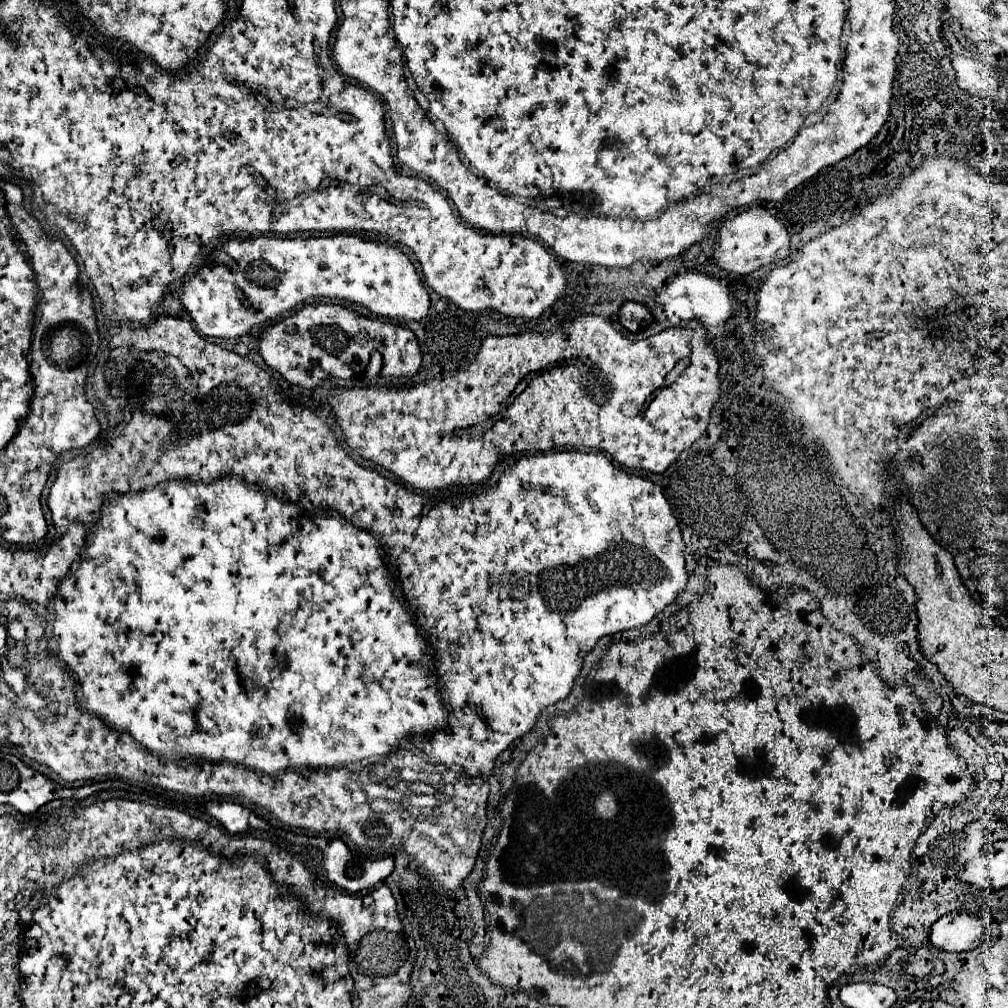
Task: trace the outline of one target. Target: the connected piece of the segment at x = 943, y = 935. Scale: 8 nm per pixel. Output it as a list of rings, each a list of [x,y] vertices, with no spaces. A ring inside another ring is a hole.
[[[966,912],[942,916],[932,924],[928,934],[928,942],[942,952],[968,952],[978,948],[986,938],[986,924]]]

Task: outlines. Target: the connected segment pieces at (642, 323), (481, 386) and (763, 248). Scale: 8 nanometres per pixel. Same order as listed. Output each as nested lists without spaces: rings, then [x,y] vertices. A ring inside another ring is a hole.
[[[626,302],[622,308],[620,308],[620,324],[636,334],[636,332],[642,332],[646,330],[650,324],[652,324],[652,314],[648,312],[646,306],[638,304],[638,302]]]
[[[582,316],[574,320],[572,336],[566,330],[558,330],[548,334],[548,342],[542,342],[540,348],[536,340],[532,332],[502,338],[488,336],[468,370],[438,376],[428,384],[406,390],[386,386],[336,388],[330,404],[348,446],[414,488],[434,490],[450,484],[478,484],[490,478],[498,461],[514,452],[548,452],[563,446],[602,450],[620,466],[662,474],[682,450],[690,448],[706,432],[710,410],[720,396],[720,380],[718,358],[698,320],[690,320],[686,328],[668,328],[640,342],[632,342],[616,332],[604,318]],[[448,402],[456,402],[456,414],[448,414]],[[446,418],[456,418],[458,430],[446,430]]]
[[[750,208],[726,220],[720,228],[720,238],[716,246],[714,262],[730,273],[746,276],[774,260],[784,260],[788,256],[788,232],[780,220],[776,220],[766,208]]]

